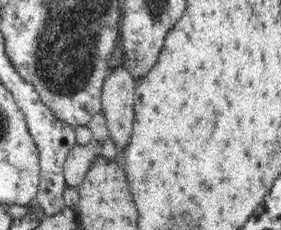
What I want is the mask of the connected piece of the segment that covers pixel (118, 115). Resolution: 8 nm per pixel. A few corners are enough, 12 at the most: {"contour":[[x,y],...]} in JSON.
{"contour":[[122,63],[101,89],[109,137],[122,148],[131,138],[137,82]]}

